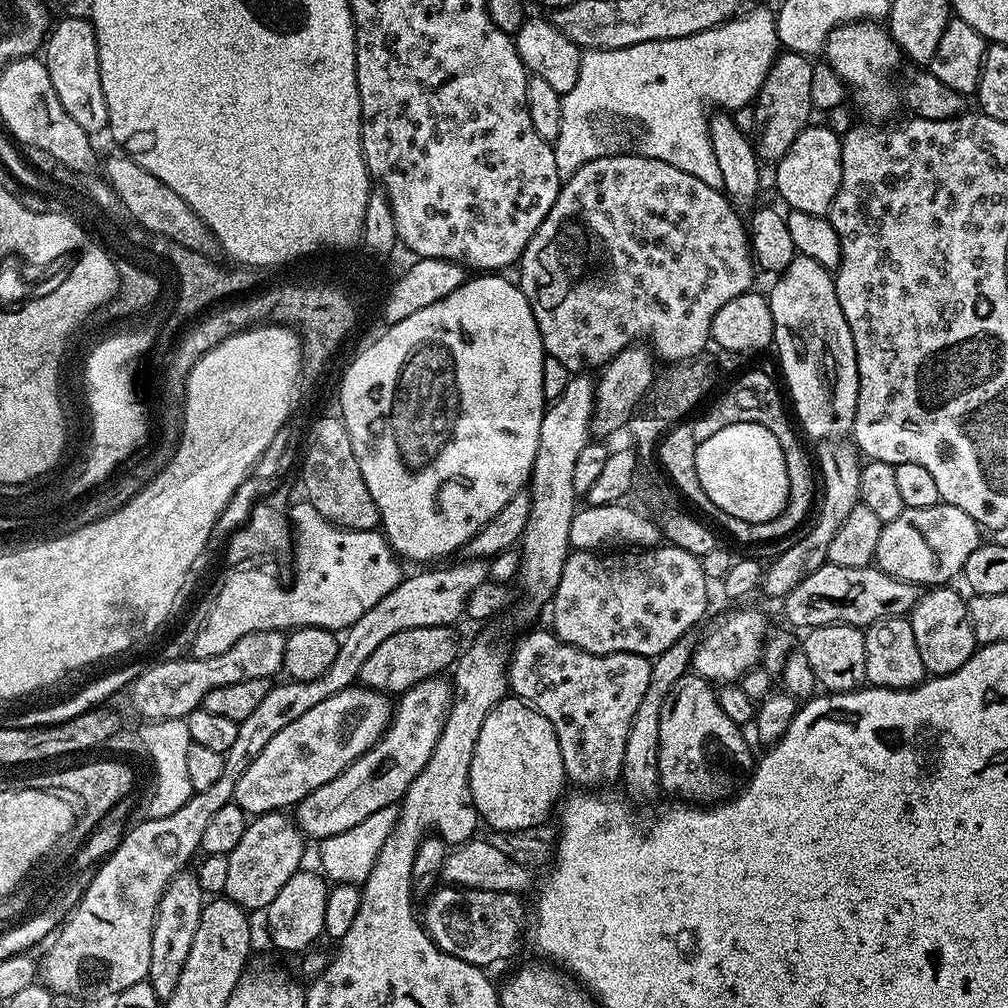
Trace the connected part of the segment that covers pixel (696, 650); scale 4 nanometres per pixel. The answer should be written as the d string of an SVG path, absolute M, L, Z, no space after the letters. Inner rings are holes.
M744 608L741 612L732 612L721 624L716 624L692 650L691 671L709 682L736 682L745 672L757 667L764 654L764 637L768 635L770 625L760 612L751 612Z

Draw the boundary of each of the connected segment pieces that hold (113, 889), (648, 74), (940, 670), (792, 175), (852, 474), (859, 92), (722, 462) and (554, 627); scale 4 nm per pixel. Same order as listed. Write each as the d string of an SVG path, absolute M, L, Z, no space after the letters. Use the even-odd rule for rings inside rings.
M466 558L462 564L454 564L450 568L436 568L440 566L432 566L429 572L416 572L413 576L405 575L398 586L394 586L394 590L390 590L390 594L386 594L386 598L382 598L382 602L374 602L374 606L370 606L370 610L366 610L366 614L362 614L362 618L358 618L358 622L354 622L347 630L339 637L340 645L338 646L338 654L334 654L334 662L330 662L330 670L326 670L326 674L318 674L318 678L310 678L309 680L293 680L289 679L288 684L280 684L269 687L266 698L262 698L262 702L258 702L258 707L245 718L239 721L236 725L236 737L234 738L234 746L230 746L230 750L225 755L222 775L218 778L218 782L209 789L193 793L192 797L187 800L181 810L174 811L173 814L167 815L166 818L154 819L152 817L144 818L144 821L138 823L132 830L131 828L122 836L120 843L108 854L107 858L97 867L97 870L92 875L92 880L86 886L83 896L77 906L74 907L67 920L61 925L57 931L55 938L51 941L52 946L49 948L46 956L40 960L40 980L45 987L60 996L60 994L76 994L82 988L82 983L88 984L94 980L98 980L107 991L119 995L122 990L129 989L130 986L143 983L147 977L150 966L151 939L153 938L153 924L156 917L158 902L161 900L161 894L165 892L166 886L179 873L183 871L189 864L190 858L200 849L203 831L206 830L207 823L210 822L211 816L219 807L229 804L235 797L238 778L242 778L242 774L246 774L246 769L250 767L250 762L258 754L262 754L262 750L266 746L266 742L270 742L270 738L274 738L274 734L278 734L278 730L282 730L282 726L290 726L290 722L294 722L294 718L302 718L302 714L306 714L306 710L311 710L313 706L318 706L318 702L326 702L326 698L330 698L334 694L338 694L342 690L353 687L360 679L360 671L362 670L362 662L366 662L366 658L370 658L370 654L374 654L374 650L378 650L378 646L382 646L382 642L386 642L386 638L390 638L390 634L398 634L398 630L414 630L418 626L442 626L447 628L455 625L455 620L459 616L465 615L468 607L468 599L474 594L474 590L478 590L478 586L482 586L484 580L489 579L488 566L489 561L484 558Z
M752 6L724 24L698 34L638 42L618 50L587 49L580 58L578 82L574 82L574 90L560 97L562 122L552 150L558 174L567 178L586 162L623 149L620 148L624 144L623 138L612 129L608 120L633 120L644 127L639 148L641 153L678 166L678 170L686 170L686 174L694 174L694 178L706 182L706 186L723 189L722 170L718 170L718 158L714 158L714 146L708 133L710 109L715 106L720 110L735 110L752 104L762 82L766 82L766 74L772 68L780 47L781 42L776 36L775 11L771 7Z
M932 586L921 595L920 601L914 605L910 613L914 639L918 641L918 654L922 654L922 666L929 677L945 676L958 666L962 666L971 656L976 653L978 647L974 638L974 626L968 617L967 599L952 589L952 586Z
M809 123L798 138L790 142L790 150L775 161L776 192L791 210L806 210L806 214L825 215L831 208L842 182L842 136L824 124Z
M824 442L819 445L818 472L822 477L822 499L815 513L816 525L812 532L806 533L797 544L790 545L772 565L768 564L763 569L762 591L766 595L784 597L790 590L794 590L794 586L798 586L798 582L802 582L802 578L814 574L814 570L828 563L830 542L834 539L834 534L838 534L838 526L846 522L850 510L854 510L854 506L860 503L862 456L851 443L844 443L848 442Z
M857 22L854 24L840 24L828 36L828 41L824 43L823 55L828 56L827 67L832 68L839 74L845 85L851 89L850 96L856 99L856 104L869 116L869 121L884 122L887 116L892 116L898 108L898 88L892 85L892 71L899 66L902 61L902 53L899 45L896 44L887 27L880 22Z
M738 422L734 426L722 426L718 430L718 434L710 434L710 438L699 441L696 445L696 469L698 470L698 482L702 482L702 490L706 490L706 498L710 498L710 502L714 502L714 506L718 506L720 512L730 514L733 520L741 519L748 523L770 522L772 519L778 518L778 514L782 514L782 510L788 501L790 494L790 478L786 474L786 458L782 446L778 446L778 438L766 426L755 424L754 422Z
M671 544L621 552L624 552L621 556L600 556L604 554L596 550L569 551L562 566L562 578L550 601L550 628L562 642L590 654L629 652L655 658L687 635L703 618L708 608L710 581L699 557Z

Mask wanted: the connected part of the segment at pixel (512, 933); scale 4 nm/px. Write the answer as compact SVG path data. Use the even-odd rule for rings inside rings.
M440 886L427 897L422 912L422 928L434 943L444 952L448 952L460 962L470 962L474 966L487 969L495 960L508 960L516 952L516 939L520 931L525 931L524 904L515 892L487 892L473 888Z

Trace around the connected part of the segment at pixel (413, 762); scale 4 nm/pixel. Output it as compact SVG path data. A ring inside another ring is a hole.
M443 675L431 676L428 680L418 682L414 687L399 697L392 713L392 720L388 723L388 729L384 731L379 742L370 751L362 754L342 774L338 774L326 786L318 786L306 798L302 798L300 803L295 805L294 819L297 828L304 833L305 837L314 838L313 841L319 842L330 838L334 834L342 834L342 830L350 830L350 826L358 826L358 822L370 818L383 808L391 808L399 805L404 799L406 790L418 774L430 762L430 754L434 754L434 746L438 742L438 734L442 734L444 720L448 717L448 711L452 705L452 684Z

